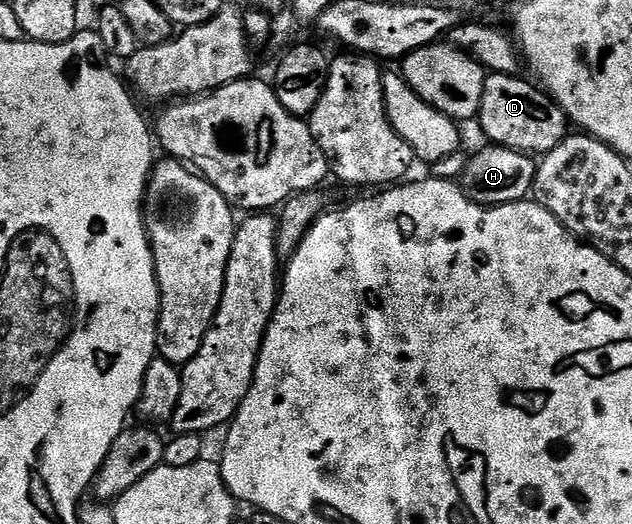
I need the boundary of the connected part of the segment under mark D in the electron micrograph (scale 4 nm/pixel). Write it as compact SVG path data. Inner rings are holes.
M492 72L487 75L484 94L480 102L477 123L482 123L482 132L487 136L491 145L499 148L511 148L517 152L528 152L531 154L545 154L556 150L560 142L568 134L568 121L566 111L554 101L537 83L529 84L526 80L521 80L521 75L500 74Z

